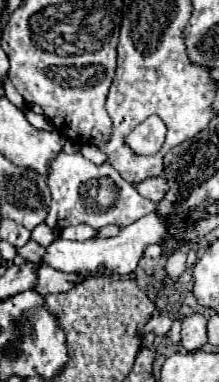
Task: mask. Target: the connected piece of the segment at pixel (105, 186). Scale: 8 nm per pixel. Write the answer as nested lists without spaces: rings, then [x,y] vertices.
[[[60,153],[50,163],[48,187],[52,193],[52,203],[46,217],[46,225],[56,231],[80,223],[86,223],[94,229],[100,229],[104,225],[128,227],[130,223],[146,217],[156,209],[156,205],[150,199],[144,199],[132,183],[126,183],[112,165],[94,165],[80,153]]]

